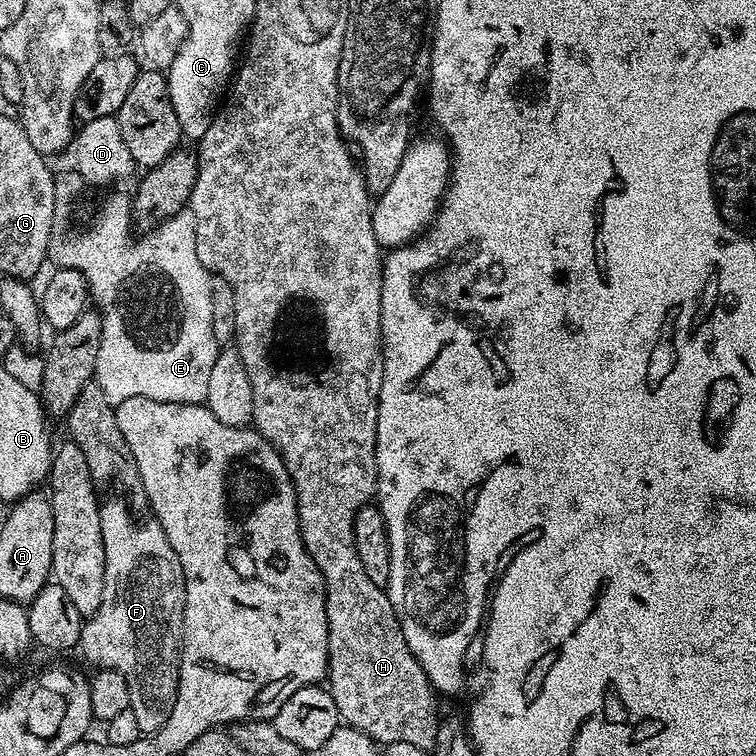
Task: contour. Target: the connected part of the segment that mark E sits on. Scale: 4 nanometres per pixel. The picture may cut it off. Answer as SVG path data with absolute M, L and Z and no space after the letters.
M191 211L178 212L164 221L164 240L160 240L160 252L156 252L156 260L152 260L152 268L148 268L148 276L144 276L144 288L140 288L140 296L144 296L144 300L148 300L148 296L152 296L152 300L160 296L160 300L172 300L172 304L124 304L124 296L120 296L120 304L112 304L112 308L108 308L108 324L102 324L102 346L98 350L95 382L100 384L112 405L121 404L126 402L126 398L135 396L157 400L163 404L198 404L207 401L210 370L214 370L218 345L210 330L210 276L198 262L196 223Z

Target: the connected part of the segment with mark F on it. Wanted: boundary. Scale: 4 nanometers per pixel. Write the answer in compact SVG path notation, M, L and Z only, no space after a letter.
M104 500L100 506L100 525L106 550L106 574L104 575L104 589L102 590L102 602L95 615L84 625L84 633L80 635L79 647L84 648L84 656L90 663L96 664L97 669L121 672L126 678L126 686L130 690L130 708L134 718L138 718L138 730L141 734L157 732L167 723L172 714L172 707L176 704L176 694L180 691L180 641L182 639L182 617L184 614L184 571L178 562L178 554L170 546L164 531L155 522L139 524L132 517L132 512L120 500Z

